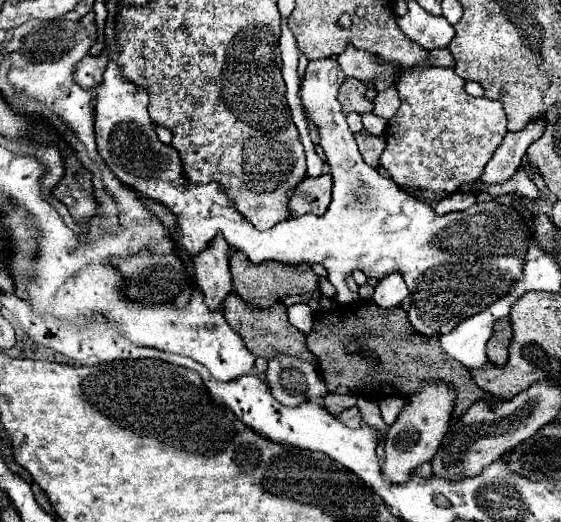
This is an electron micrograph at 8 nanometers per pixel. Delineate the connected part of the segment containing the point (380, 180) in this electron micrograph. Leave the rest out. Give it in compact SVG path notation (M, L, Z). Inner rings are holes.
M329 58L321 62L311 62L307 66L305 80L301 84L301 104L305 112L311 116L311 120L319 126L321 148L327 154L329 172L333 176L333 202L323 216L307 214L307 216L287 218L269 230L257 230L249 226L249 222L245 220L245 216L237 212L237 208L233 208L233 200L229 200L229 196L221 192L221 184L203 184L203 186L185 184L185 176L181 176L181 160L177 158L177 150L171 144L163 144L157 138L155 124L149 120L147 112L149 94L143 88L137 88L133 82L125 80L115 60L109 60L107 70L103 74L103 84L95 88L97 150L101 152L101 156L121 182L129 184L143 198L151 198L165 204L173 214L179 216L177 252L187 252L189 256L195 256L209 244L209 240L217 232L221 232L233 250L243 250L249 256L249 260L253 260L255 264L265 260L277 260L287 264L317 262L327 268L327 276L336 289L335 300L340 304L359 301L358 293L350 291L345 281L345 276L351 274L353 270L363 270L369 278L377 280L381 280L385 274L401 272L413 296L413 306L409 308L409 322L413 324L413 328L425 336L447 334L457 324L461 324L461 320L477 312L483 312L499 296L509 294L513 282L517 282L523 276L523 264L531 242L531 232L527 224L521 222L521 214L517 210L513 210L511 206L503 206L495 200L477 202L473 204L473 208L467 208L463 212L449 212L445 216L437 216L431 204L401 190L389 176L365 164L357 150L353 132L349 130L345 116L341 114L341 104L337 100L337 90L343 80L345 74L341 72L341 66L333 58Z

